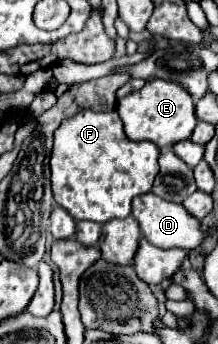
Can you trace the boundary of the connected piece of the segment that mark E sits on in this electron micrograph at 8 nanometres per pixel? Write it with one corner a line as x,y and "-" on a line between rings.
161,79
147,81
143,89
129,93
123,99
119,99
117,101
117,113
123,121
125,135
131,141
151,141
159,149
171,147
179,141
185,141
187,137
191,137
191,133
197,125
195,103
193,103
191,95
181,85
161,81

